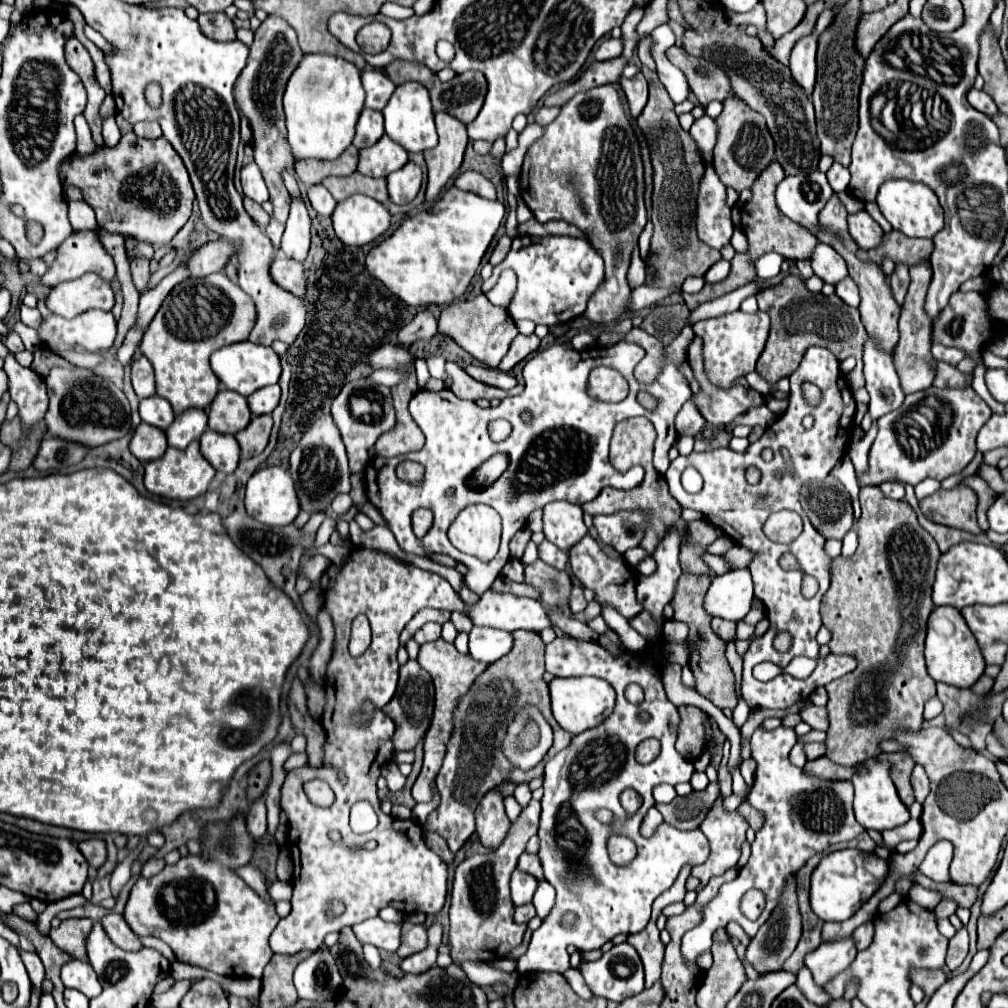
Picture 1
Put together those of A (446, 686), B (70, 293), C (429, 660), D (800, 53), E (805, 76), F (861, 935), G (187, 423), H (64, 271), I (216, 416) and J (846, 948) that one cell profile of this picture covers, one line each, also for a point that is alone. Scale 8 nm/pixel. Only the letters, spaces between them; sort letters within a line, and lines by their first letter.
A C
B
D E
F
G
H
I
J

